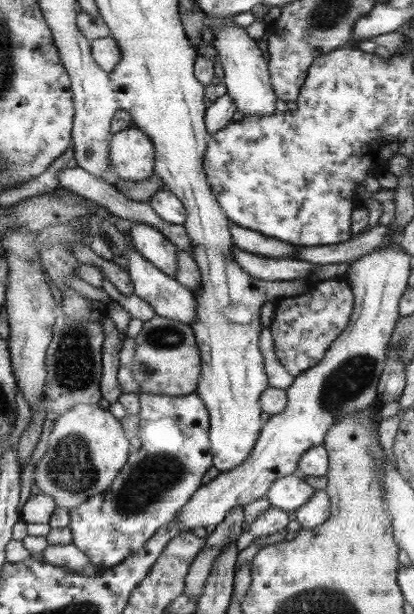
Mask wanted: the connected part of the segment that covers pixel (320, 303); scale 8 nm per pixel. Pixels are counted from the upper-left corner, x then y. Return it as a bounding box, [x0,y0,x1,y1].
[270,278,355,377]

